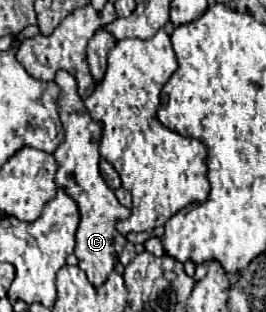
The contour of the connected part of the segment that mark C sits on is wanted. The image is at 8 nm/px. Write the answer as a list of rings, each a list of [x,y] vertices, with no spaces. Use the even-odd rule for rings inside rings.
[[[60,69],[56,73],[56,83],[62,89],[60,99],[58,99],[58,113],[60,113],[60,121],[64,127],[64,141],[54,151],[54,159],[58,163],[56,183],[58,187],[64,187],[68,195],[78,203],[80,225],[76,231],[74,255],[78,257],[80,261],[78,265],[88,275],[90,283],[94,287],[100,287],[112,273],[114,265],[118,263],[118,255],[122,253],[126,245],[126,237],[120,235],[120,231],[116,231],[116,221],[128,219],[130,211],[118,203],[114,191],[106,185],[106,181],[102,179],[98,171],[98,163],[100,163],[98,147],[100,147],[100,137],[102,137],[102,123],[94,121],[88,115],[88,109],[84,107],[84,101],[78,95],[76,79],[68,71]]]

